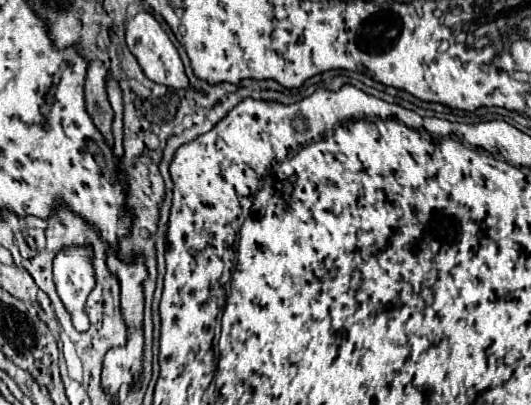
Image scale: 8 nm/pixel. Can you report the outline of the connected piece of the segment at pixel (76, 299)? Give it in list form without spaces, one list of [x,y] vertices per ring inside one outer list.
[[[68,248],[54,258],[54,282],[58,296],[79,332],[89,328],[89,318],[85,312],[86,296],[94,288],[90,254],[90,248]]]

